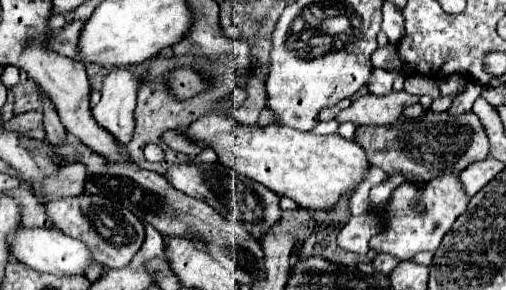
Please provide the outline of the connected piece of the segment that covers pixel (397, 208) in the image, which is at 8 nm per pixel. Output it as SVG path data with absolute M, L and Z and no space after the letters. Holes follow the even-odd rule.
M441 174L425 184L415 184L405 180L401 186L397 186L385 208L377 214L379 220L385 224L383 232L375 234L369 240L369 248L375 250L377 254L391 254L395 258L403 260L413 260L417 252L435 252L443 240L443 236L449 232L453 222L467 210L469 198L463 194L463 186L459 186L459 178L453 174ZM415 196L419 196L421 204L425 206L423 214L415 214Z

